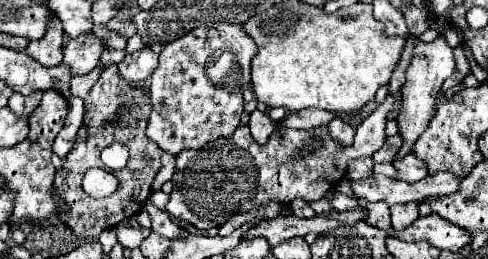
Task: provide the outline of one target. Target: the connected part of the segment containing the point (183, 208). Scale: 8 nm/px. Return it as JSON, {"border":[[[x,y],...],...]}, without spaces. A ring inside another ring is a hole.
{"border":[[[388,93],[386,101],[376,107],[372,117],[366,117],[358,125],[356,143],[352,147],[336,145],[326,127],[318,129],[318,139],[322,147],[308,151],[306,147],[314,141],[314,131],[304,129],[278,129],[270,135],[268,143],[258,145],[248,125],[238,125],[232,137],[222,137],[212,141],[202,149],[186,149],[176,157],[176,171],[172,177],[174,189],[170,193],[170,201],[166,211],[174,219],[182,219],[194,225],[200,231],[224,225],[234,213],[246,213],[254,207],[268,205],[270,201],[278,201],[280,205],[290,205],[294,199],[304,199],[308,203],[318,201],[328,195],[336,187],[336,181],[346,177],[346,167],[352,159],[370,157],[378,151],[386,141],[386,115],[392,111],[396,103],[396,95]],[[298,151],[306,151],[306,155],[294,157]]]}

